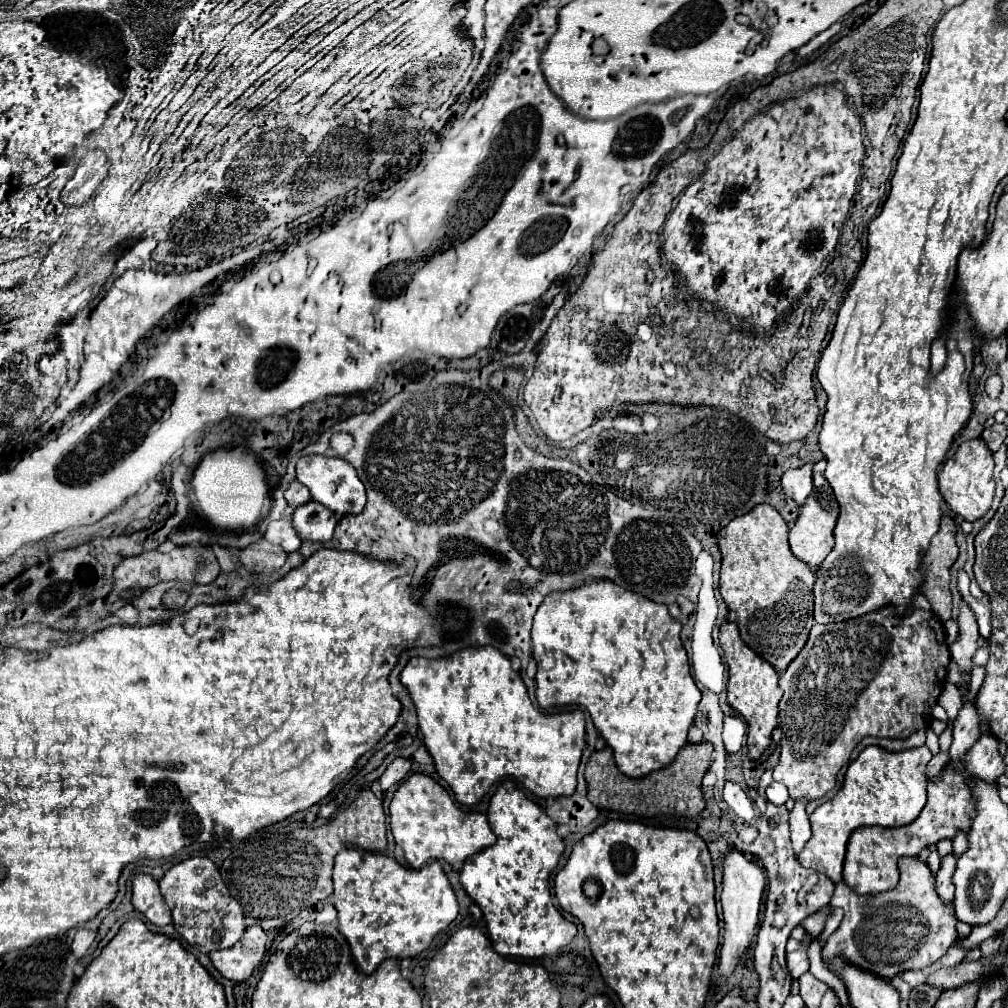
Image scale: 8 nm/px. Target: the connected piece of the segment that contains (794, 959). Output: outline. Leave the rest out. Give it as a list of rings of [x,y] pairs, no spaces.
[[[805,942],[799,950],[787,954],[787,970],[789,970],[789,974],[791,974],[795,980],[797,980],[799,976],[803,976],[805,972],[809,972],[807,948],[809,948],[809,942]]]

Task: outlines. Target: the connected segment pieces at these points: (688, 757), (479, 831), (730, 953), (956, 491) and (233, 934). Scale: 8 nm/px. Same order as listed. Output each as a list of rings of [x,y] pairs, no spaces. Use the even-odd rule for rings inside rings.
[[[687,744],[673,760],[671,766],[651,772],[645,778],[627,778],[615,766],[613,754],[609,748],[593,752],[585,766],[587,798],[599,810],[613,810],[621,814],[633,814],[641,818],[653,818],[659,814],[677,814],[677,816],[697,816],[705,808],[701,778],[711,764],[713,744]]]
[[[413,774],[395,790],[389,806],[389,826],[411,868],[421,868],[429,860],[445,860],[451,866],[459,866],[465,858],[485,850],[497,840],[485,814],[459,808],[443,786],[425,774]]]
[[[729,848],[725,862],[723,862],[723,892],[721,892],[721,906],[723,906],[723,948],[721,948],[721,960],[719,960],[719,972],[723,976],[733,974],[735,966],[739,964],[741,952],[747,950],[751,940],[757,932],[759,922],[759,908],[761,908],[761,896],[765,890],[765,872],[755,866],[751,860],[745,858],[743,852],[737,848]]]
[[[981,438],[963,442],[955,456],[941,464],[939,472],[939,490],[945,502],[951,506],[955,514],[959,514],[967,522],[975,522],[987,514],[995,496],[995,480],[993,480],[993,454]]]
[[[195,856],[175,864],[159,882],[161,896],[171,910],[171,922],[175,930],[185,938],[191,948],[203,954],[235,946],[243,936],[243,908],[231,898],[217,866],[205,858]]]

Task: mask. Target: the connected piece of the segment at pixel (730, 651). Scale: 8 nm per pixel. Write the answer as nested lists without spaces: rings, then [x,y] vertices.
[[[727,622],[719,630],[719,642],[723,648],[723,658],[729,668],[729,682],[727,682],[727,704],[741,714],[747,720],[749,732],[747,732],[747,756],[755,762],[759,760],[765,750],[771,746],[771,734],[779,726],[779,700],[781,700],[781,688],[777,686],[779,674],[775,668],[759,658],[751,648],[739,638],[739,630],[735,624]]]

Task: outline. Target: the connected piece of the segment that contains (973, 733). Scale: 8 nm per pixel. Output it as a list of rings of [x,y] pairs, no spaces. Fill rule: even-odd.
[[[961,690],[961,696],[963,696],[965,706],[961,708],[957,720],[953,722],[953,744],[949,748],[949,756],[951,756],[951,760],[955,764],[957,764],[957,760],[963,758],[963,754],[981,736],[981,732],[979,732],[979,716],[977,716],[977,710],[973,708],[973,704],[967,700],[967,690]]]

